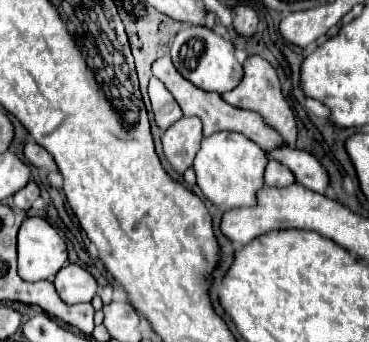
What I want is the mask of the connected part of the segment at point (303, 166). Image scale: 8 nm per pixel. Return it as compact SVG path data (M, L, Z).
M279 144L279 146L275 146L275 150L267 150L265 154L267 154L267 160L277 160L283 166L287 166L295 174L295 180L299 184L303 184L309 190L325 194L325 190L329 186L329 178L327 178L325 168L319 164L319 160L315 156L311 156L305 150L291 148L287 144L283 144L283 146Z

